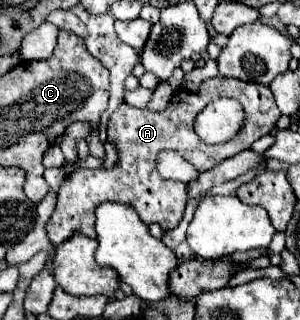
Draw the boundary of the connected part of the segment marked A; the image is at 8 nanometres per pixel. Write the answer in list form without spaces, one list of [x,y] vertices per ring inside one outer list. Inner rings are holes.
[[[214,77],[200,85],[196,93],[190,91],[176,91],[172,101],[162,111],[150,111],[150,109],[136,109],[126,103],[122,103],[108,121],[108,141],[118,151],[118,163],[112,169],[76,169],[70,173],[64,183],[58,189],[58,203],[56,209],[46,223],[48,239],[54,245],[60,245],[66,241],[72,233],[80,231],[88,237],[94,237],[94,207],[104,201],[120,201],[136,207],[140,219],[150,225],[158,223],[164,231],[174,229],[184,213],[186,207],[186,185],[178,181],[168,181],[160,177],[156,169],[156,157],[164,149],[178,151],[186,161],[190,161],[200,173],[216,167],[224,159],[248,149],[256,139],[270,133],[280,117],[280,109],[276,107],[272,93],[268,87],[260,83],[246,83],[240,79],[228,79],[228,77]],[[232,97],[238,99],[246,111],[244,119],[244,131],[240,133],[240,139],[232,139],[232,143],[224,143],[220,147],[208,147],[200,141],[200,137],[194,133],[194,119],[196,115],[212,101]]]

